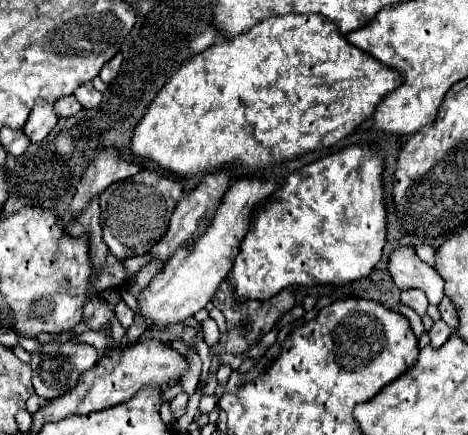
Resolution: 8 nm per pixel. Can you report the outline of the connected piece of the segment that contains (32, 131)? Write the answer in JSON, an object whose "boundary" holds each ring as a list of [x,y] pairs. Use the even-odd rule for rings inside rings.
{"boundary":[[[39,100],[39,104],[35,104],[27,124],[23,126],[25,136],[29,136],[31,142],[41,142],[57,124],[57,116],[53,112],[53,106]]]}

